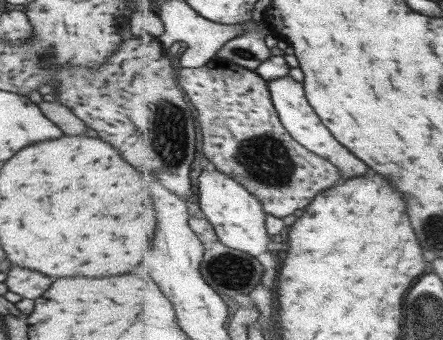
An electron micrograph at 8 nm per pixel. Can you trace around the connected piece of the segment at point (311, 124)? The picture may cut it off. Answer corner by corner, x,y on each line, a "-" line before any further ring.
280,77
278,79
272,79
272,81
268,82
271,88
271,96
273,99
273,103
275,105
275,109
277,113
280,115
280,119
283,122
284,127
288,129
291,133
292,137
296,138
296,141
299,141
306,149
313,151
316,155
320,155
320,157
324,157
324,159
328,159
328,161
332,161
338,169
340,169
340,175
342,175
342,179
340,179
339,184
342,184
344,181
348,179
352,179
352,177
362,177
362,175
366,175
368,171
370,171
370,167
364,163
364,161
360,161
356,155
352,155
352,151
348,151
342,143
338,143
336,139
334,139
334,135
326,129
326,125
322,123
322,119
316,115
316,111
310,107
310,103
306,101
306,93
304,93
304,85
300,83
300,81
294,81
292,77

